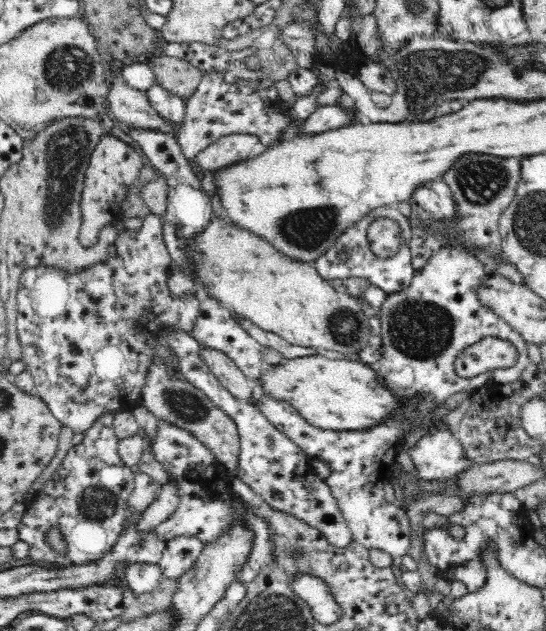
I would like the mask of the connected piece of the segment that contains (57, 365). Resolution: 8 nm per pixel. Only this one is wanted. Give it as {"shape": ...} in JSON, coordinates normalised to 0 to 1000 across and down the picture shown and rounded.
{"shape":[[[282,338],[273,339],[260,352],[262,361],[255,368],[236,365],[236,368],[218,371],[212,377],[209,390],[214,393],[218,409],[201,409],[200,414],[190,417],[167,420],[161,426],[139,431],[141,434],[125,434],[123,429],[101,426],[101,423],[51,425],[35,447],[29,518],[42,563],[46,563],[44,572],[49,575],[49,586],[62,599],[64,612],[59,624],[66,624],[68,629],[75,631],[90,645],[97,659],[112,667],[115,674],[126,675],[136,683],[136,688],[152,686],[161,678],[167,678],[178,662],[192,653],[211,653],[212,656],[218,651],[238,651],[258,642],[258,615],[266,612],[266,596],[269,596],[269,586],[278,580],[278,566],[288,563],[304,575],[319,564],[304,548],[304,542],[295,539],[295,529],[300,529],[302,523],[310,523],[310,520],[330,520],[342,528],[350,526],[350,520],[353,520],[353,513],[357,513],[357,507],[366,496],[368,475],[357,464],[341,464],[341,469],[335,471],[311,472],[308,442],[313,437],[319,420],[302,385],[299,352],[293,342]]]}

